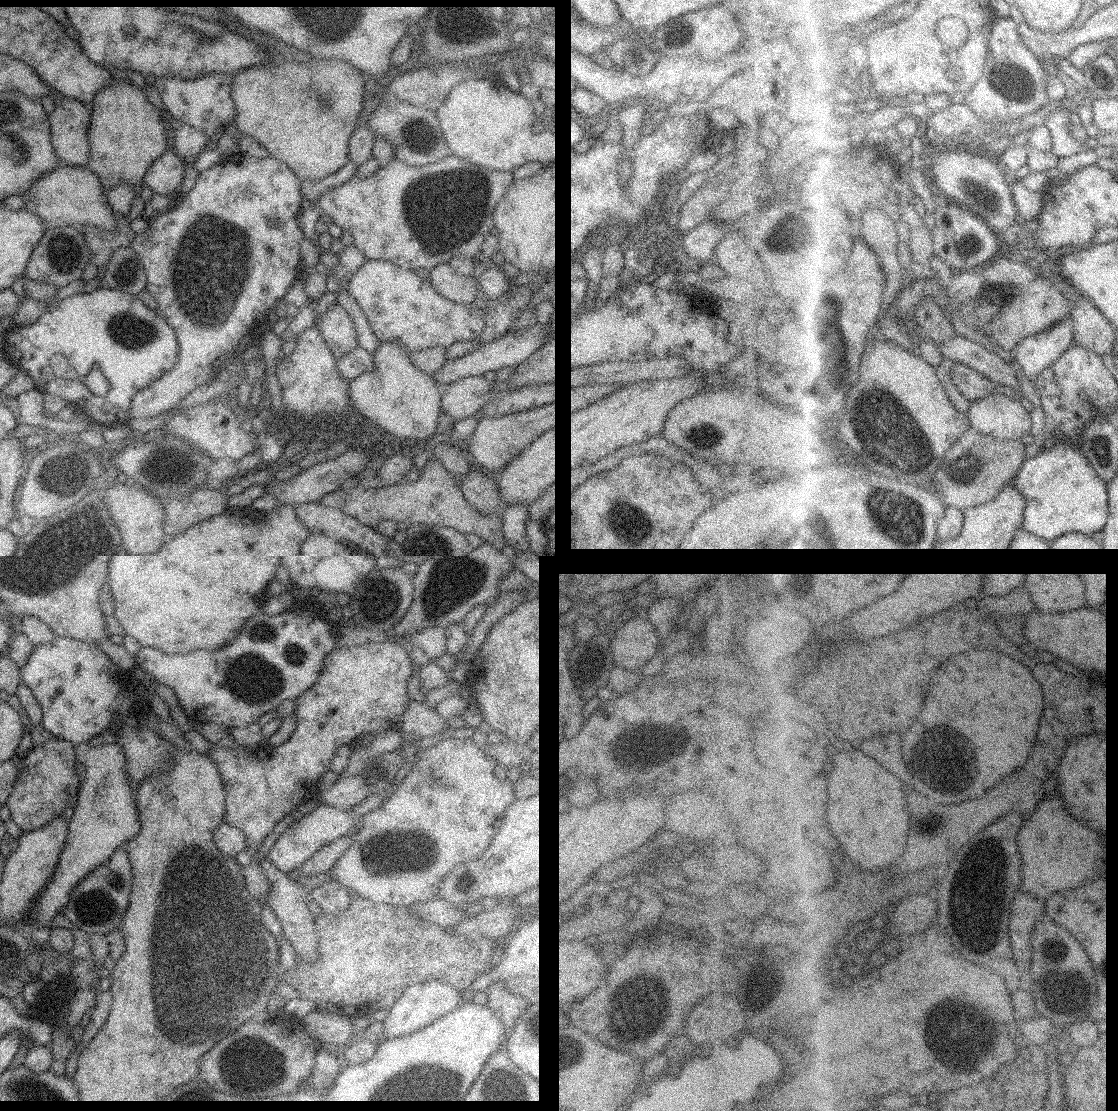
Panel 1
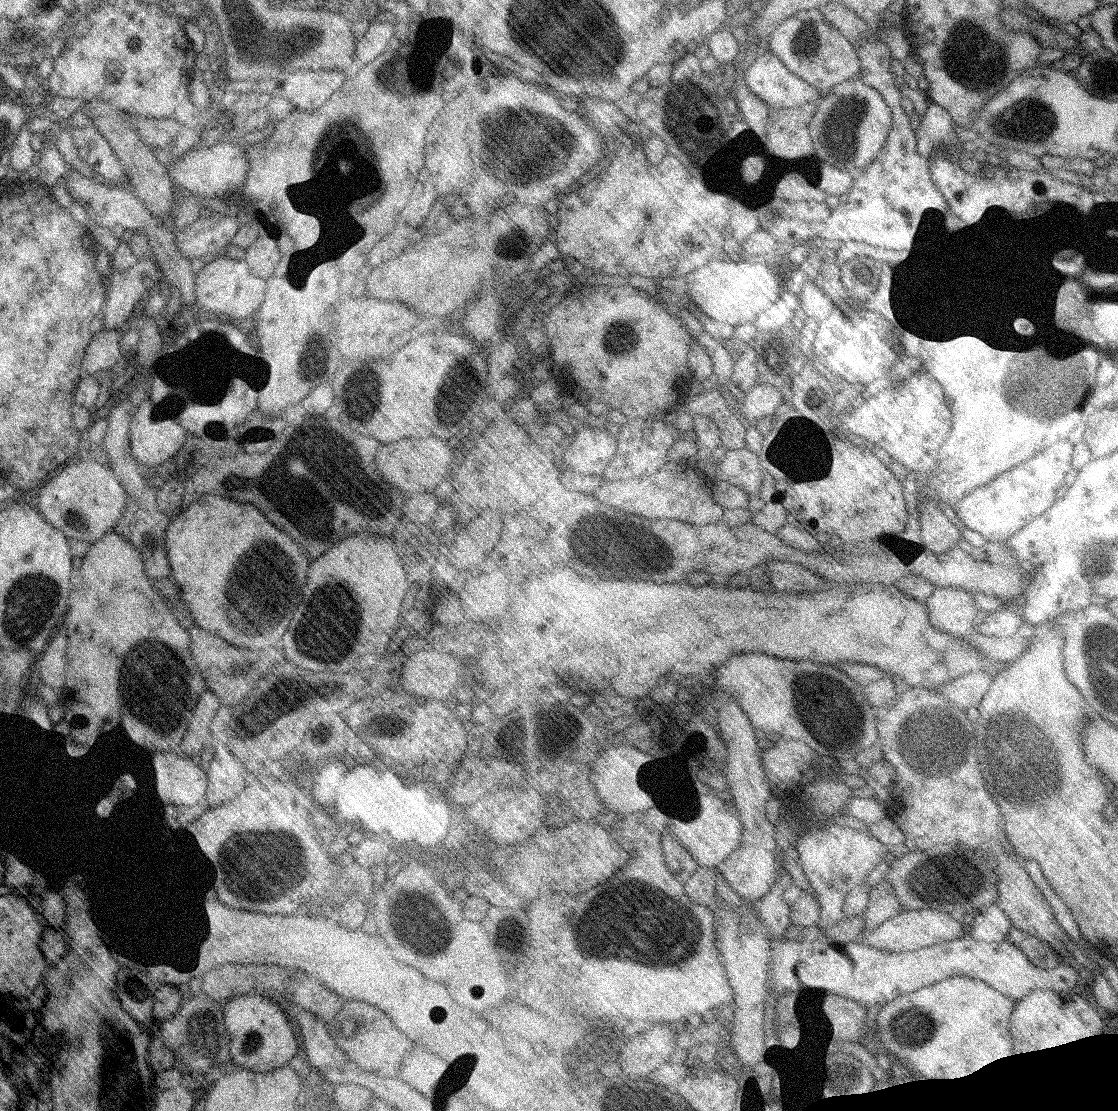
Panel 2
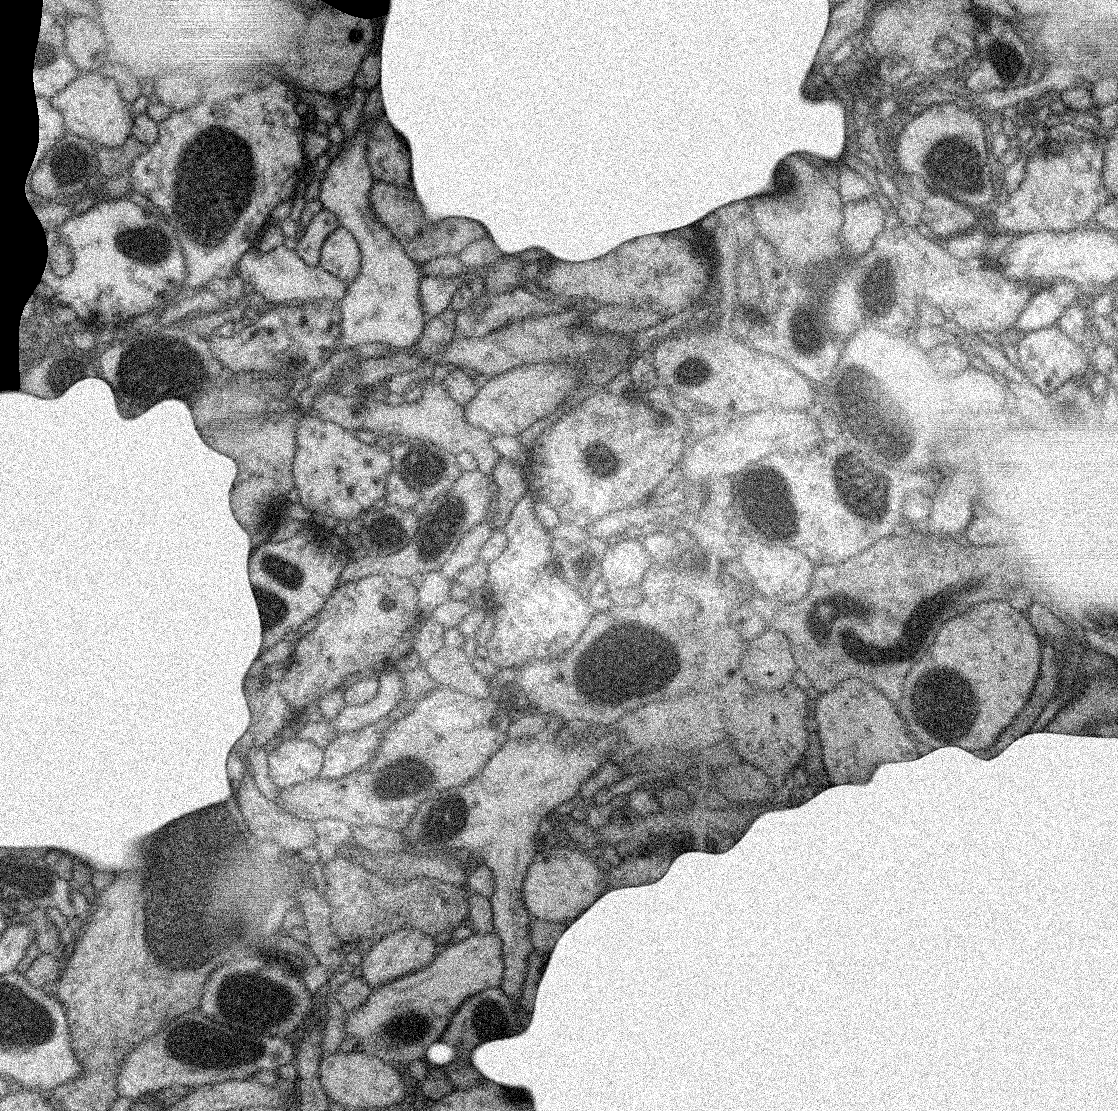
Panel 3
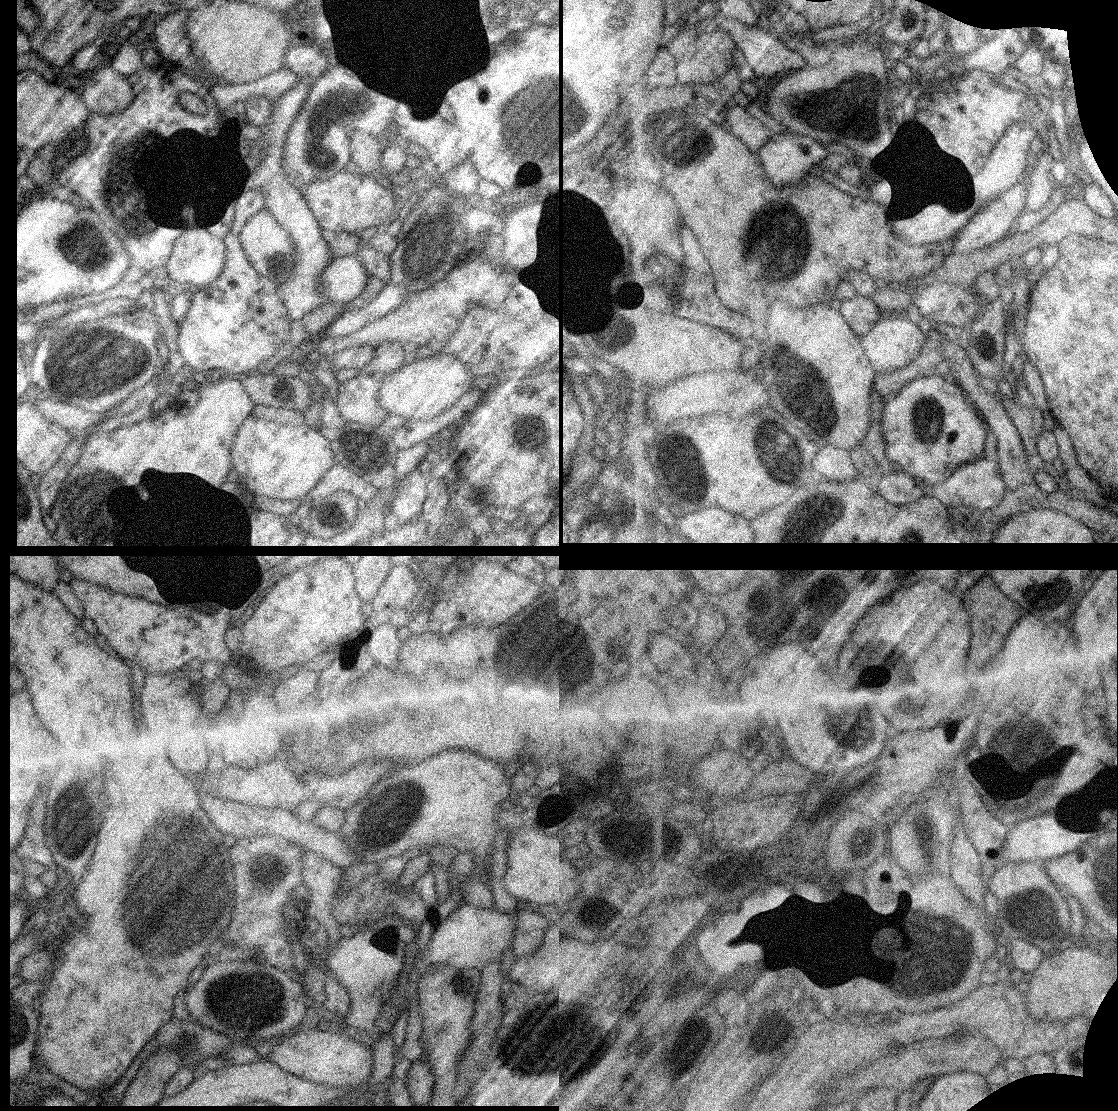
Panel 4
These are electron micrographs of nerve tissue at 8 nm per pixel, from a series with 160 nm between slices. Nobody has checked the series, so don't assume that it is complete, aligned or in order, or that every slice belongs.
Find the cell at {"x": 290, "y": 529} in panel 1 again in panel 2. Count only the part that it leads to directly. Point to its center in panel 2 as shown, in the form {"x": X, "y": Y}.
{"x": 1014, "y": 382}

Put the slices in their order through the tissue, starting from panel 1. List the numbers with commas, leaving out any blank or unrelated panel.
1, 3, 4, 2

